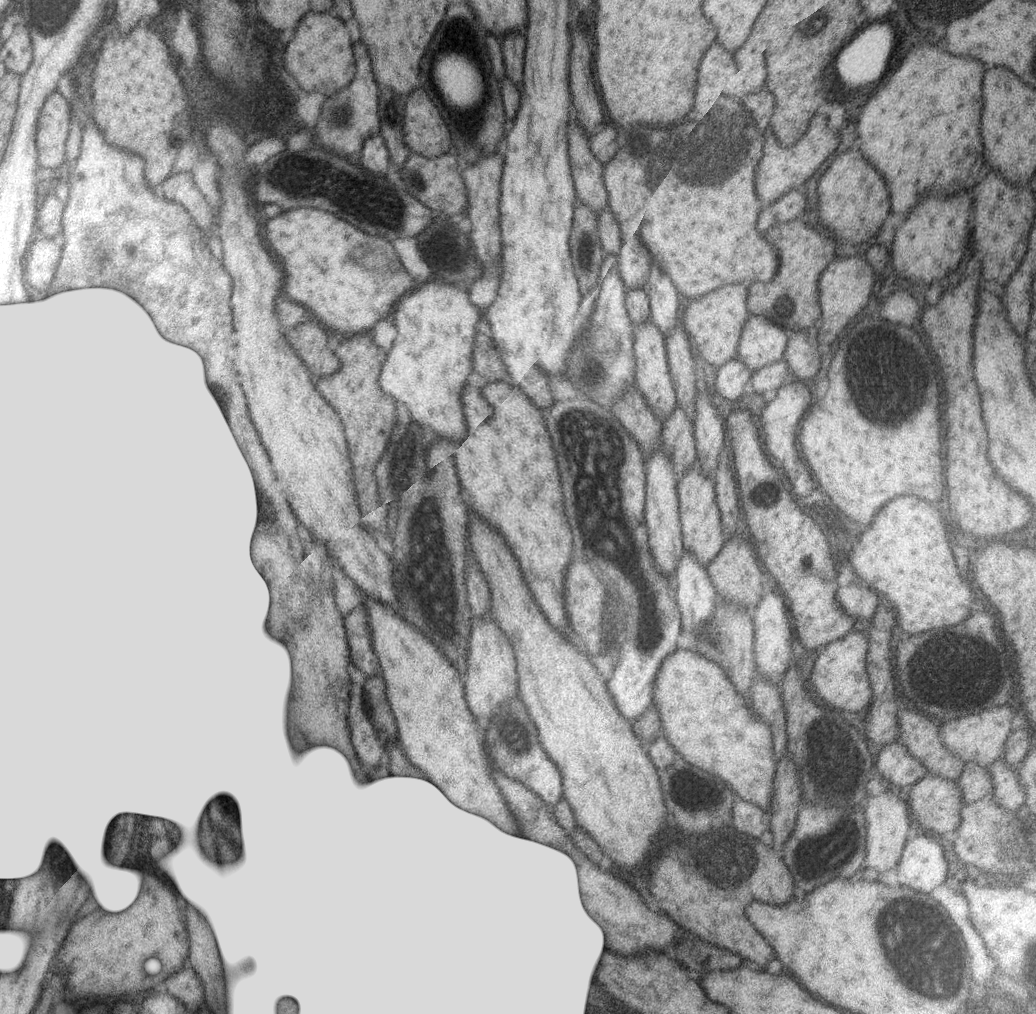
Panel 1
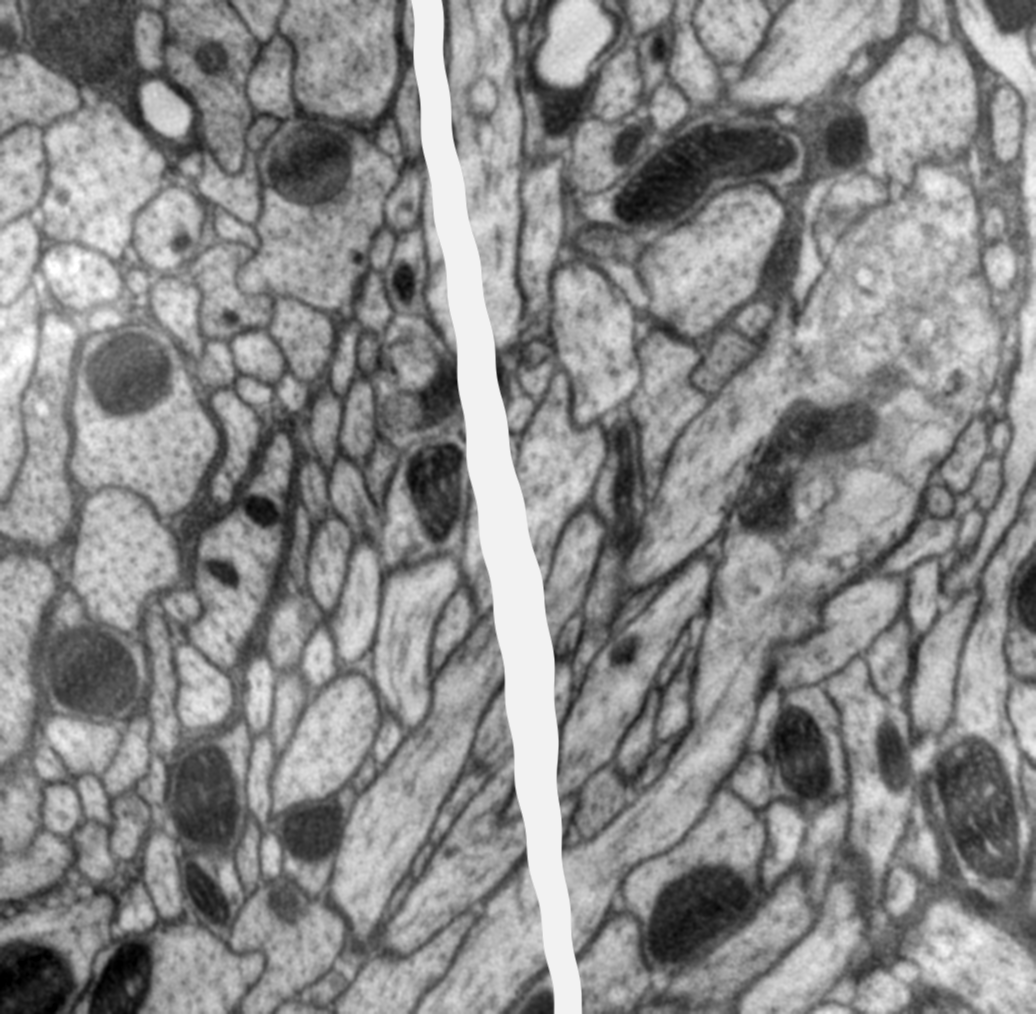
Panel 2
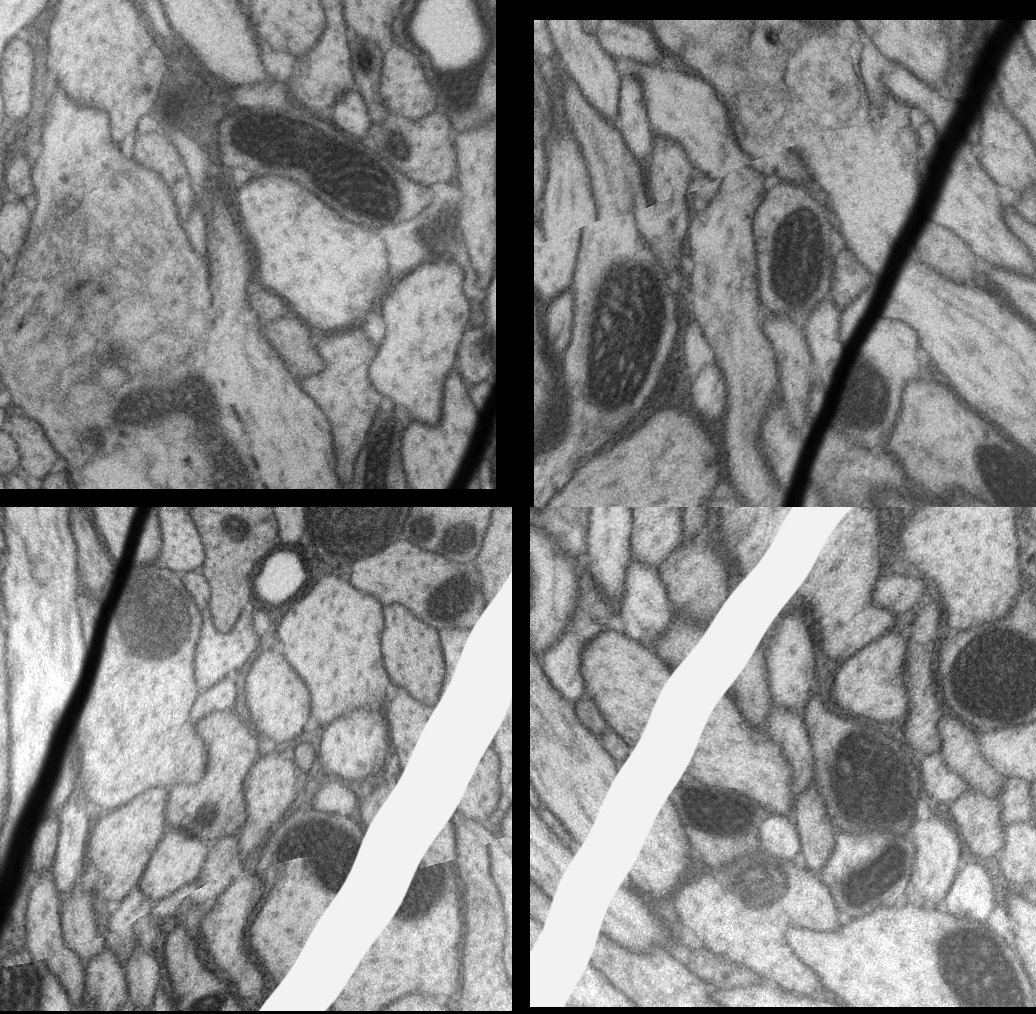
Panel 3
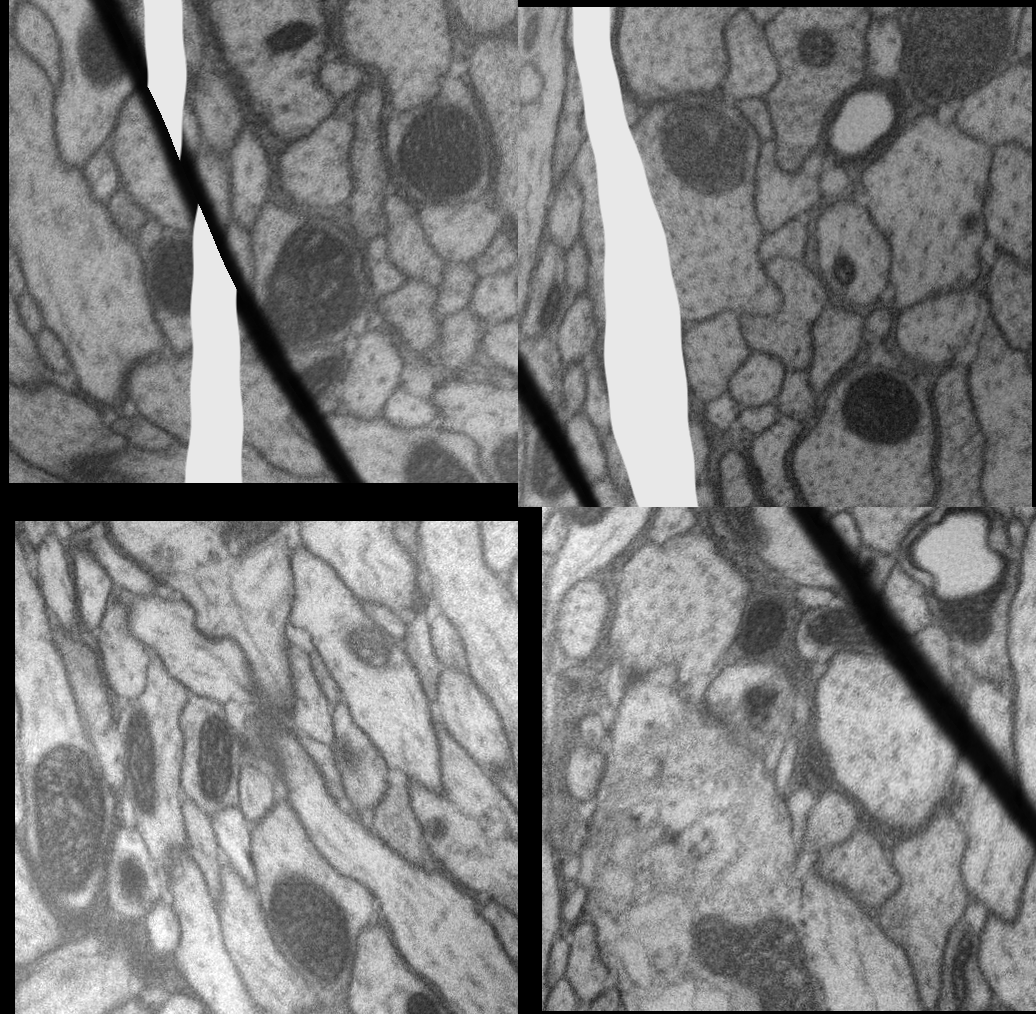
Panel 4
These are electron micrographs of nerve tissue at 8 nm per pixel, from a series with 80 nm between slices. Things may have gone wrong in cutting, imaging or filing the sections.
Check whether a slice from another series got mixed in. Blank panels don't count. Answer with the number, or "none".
none

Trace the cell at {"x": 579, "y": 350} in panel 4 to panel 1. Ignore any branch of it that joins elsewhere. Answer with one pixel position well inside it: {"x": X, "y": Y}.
{"x": 635, "y": 260}

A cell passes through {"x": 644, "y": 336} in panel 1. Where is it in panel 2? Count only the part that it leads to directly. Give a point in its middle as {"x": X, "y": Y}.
{"x": 358, "y": 432}

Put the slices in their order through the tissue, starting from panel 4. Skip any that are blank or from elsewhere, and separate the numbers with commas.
4, 2, 3, 1

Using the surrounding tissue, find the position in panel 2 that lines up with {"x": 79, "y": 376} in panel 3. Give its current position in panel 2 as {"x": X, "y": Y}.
{"x": 921, "y": 393}

